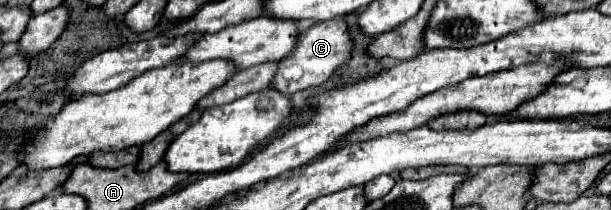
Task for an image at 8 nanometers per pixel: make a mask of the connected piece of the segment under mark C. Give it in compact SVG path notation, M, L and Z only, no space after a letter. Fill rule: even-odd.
M342 18L314 24L312 28L300 34L296 48L280 62L272 86L288 96L292 96L298 90L318 86L326 82L332 74L336 74L342 68L342 64L346 64L352 58L352 48L354 48L354 40L348 32L348 24Z

